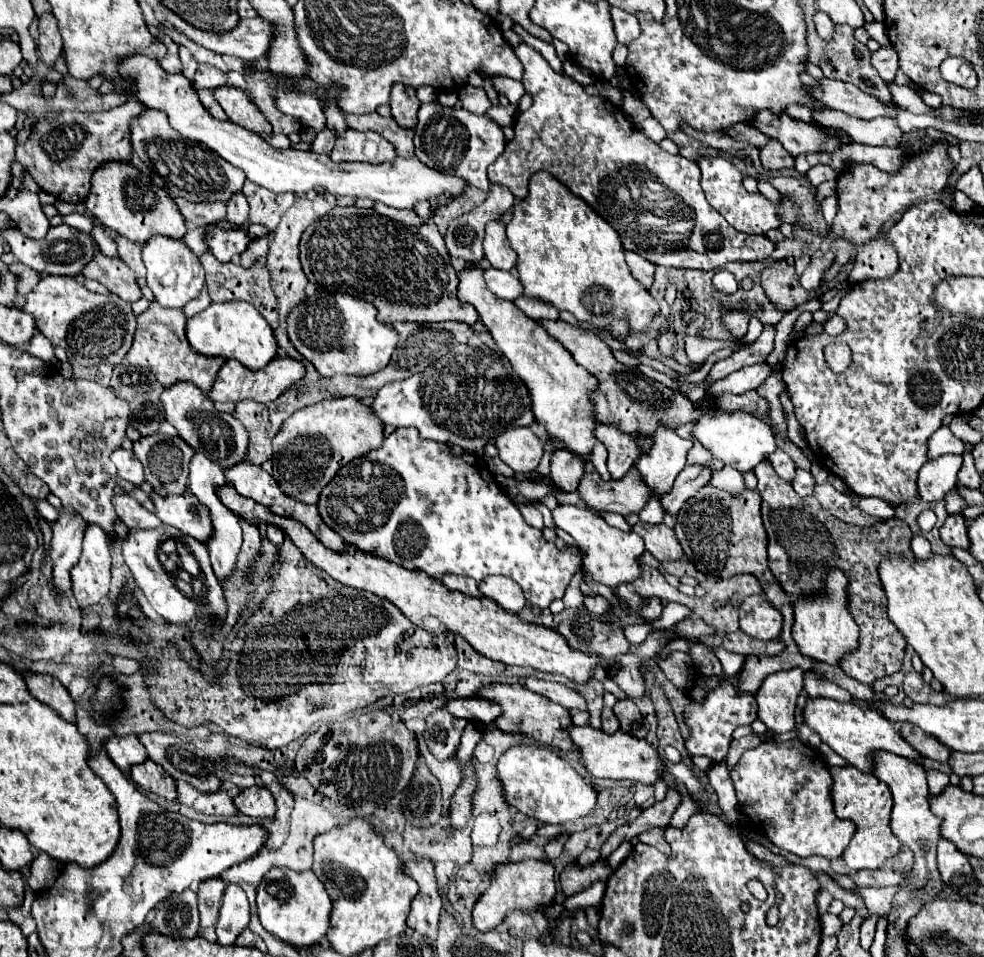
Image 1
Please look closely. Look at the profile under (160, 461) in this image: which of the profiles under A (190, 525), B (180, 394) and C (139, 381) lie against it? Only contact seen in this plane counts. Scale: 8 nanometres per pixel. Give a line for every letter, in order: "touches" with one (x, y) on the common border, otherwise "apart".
A: touches (169, 495)
B: touches (187, 442)
C: touches (149, 435)

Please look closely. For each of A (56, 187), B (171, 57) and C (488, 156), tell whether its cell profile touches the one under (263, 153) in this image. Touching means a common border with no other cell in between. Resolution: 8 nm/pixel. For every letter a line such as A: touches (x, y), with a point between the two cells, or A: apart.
A: touches (139, 101)
B: touches (165, 69)
C: touches (440, 171)

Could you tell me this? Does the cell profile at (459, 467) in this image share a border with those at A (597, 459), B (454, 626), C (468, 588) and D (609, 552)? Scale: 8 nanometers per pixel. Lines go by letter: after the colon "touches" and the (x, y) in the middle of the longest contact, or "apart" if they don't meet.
A: apart
B: touches (390, 561)
C: touches (460, 574)
D: touches (581, 555)

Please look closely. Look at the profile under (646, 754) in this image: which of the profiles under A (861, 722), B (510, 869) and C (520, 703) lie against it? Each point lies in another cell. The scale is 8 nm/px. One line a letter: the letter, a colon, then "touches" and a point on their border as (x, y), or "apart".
A: apart
B: apart
C: touches (569, 736)

